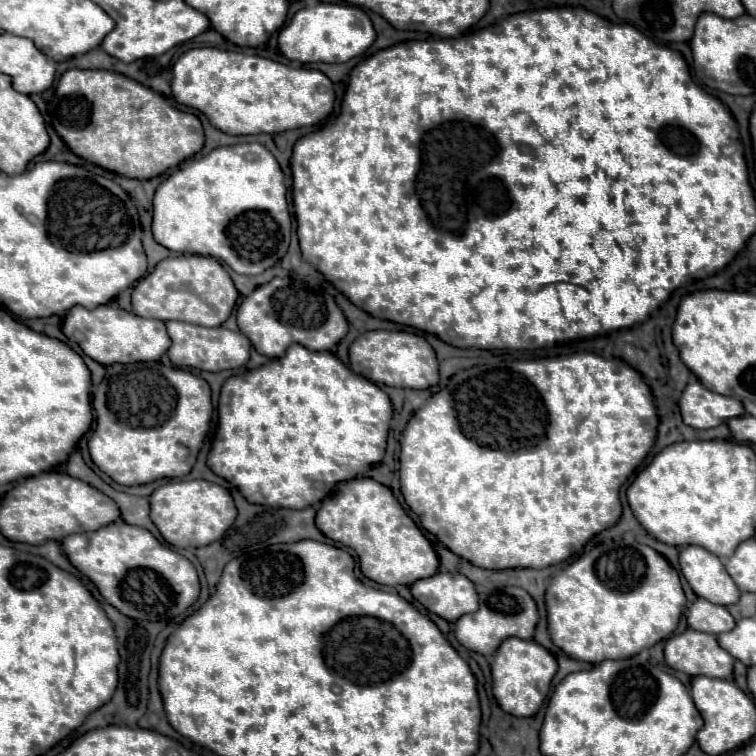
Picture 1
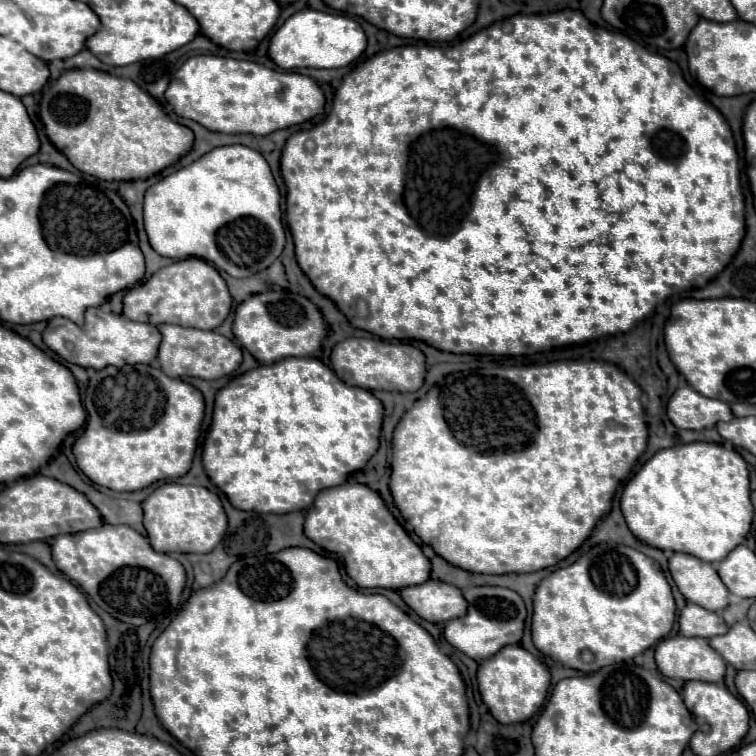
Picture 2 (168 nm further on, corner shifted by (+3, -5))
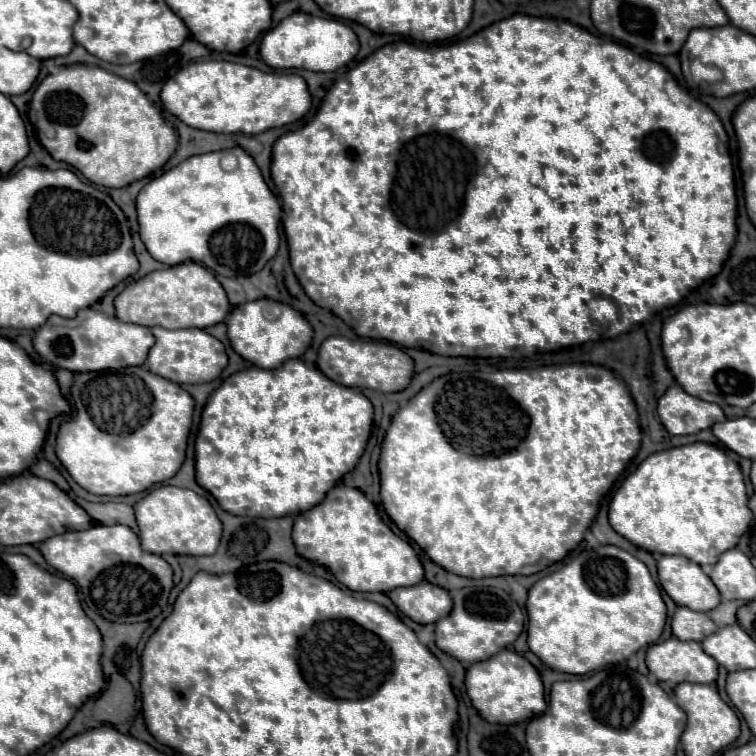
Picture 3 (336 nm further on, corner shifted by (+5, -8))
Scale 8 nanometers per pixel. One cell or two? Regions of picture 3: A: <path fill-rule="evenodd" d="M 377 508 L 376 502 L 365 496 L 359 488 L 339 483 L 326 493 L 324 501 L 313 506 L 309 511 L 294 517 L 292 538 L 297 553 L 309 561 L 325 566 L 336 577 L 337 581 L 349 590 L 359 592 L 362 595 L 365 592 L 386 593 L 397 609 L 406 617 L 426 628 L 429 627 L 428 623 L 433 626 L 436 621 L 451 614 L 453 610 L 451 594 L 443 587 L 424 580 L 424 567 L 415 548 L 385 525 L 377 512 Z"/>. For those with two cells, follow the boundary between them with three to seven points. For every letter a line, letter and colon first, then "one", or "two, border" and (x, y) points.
A: two, border (423, 581), (409, 586), (393, 588), (386, 593)

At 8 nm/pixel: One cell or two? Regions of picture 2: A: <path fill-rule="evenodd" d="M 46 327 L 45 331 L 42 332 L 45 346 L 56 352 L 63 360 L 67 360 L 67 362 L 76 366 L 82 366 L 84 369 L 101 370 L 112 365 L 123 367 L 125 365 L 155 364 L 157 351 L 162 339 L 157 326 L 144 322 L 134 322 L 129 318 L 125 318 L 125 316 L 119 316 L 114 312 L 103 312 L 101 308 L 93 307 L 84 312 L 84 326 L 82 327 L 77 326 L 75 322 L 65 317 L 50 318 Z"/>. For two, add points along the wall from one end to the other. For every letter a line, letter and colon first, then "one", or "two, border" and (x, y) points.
A: one

